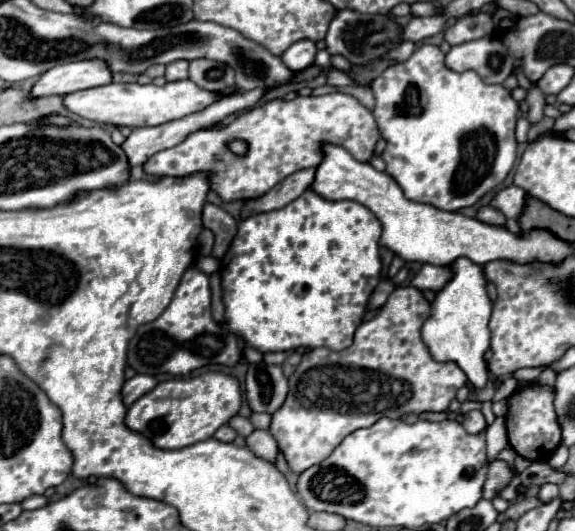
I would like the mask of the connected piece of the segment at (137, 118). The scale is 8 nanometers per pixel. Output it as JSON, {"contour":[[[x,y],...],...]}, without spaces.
{"contour":[[[183,79],[175,83],[167,83],[163,87],[157,87],[153,83],[139,85],[139,83],[107,83],[101,87],[91,87],[83,91],[75,91],[69,95],[63,95],[63,105],[89,121],[105,123],[105,125],[127,125],[127,127],[147,127],[147,125],[161,125],[167,121],[175,121],[181,117],[187,117],[191,113],[197,113],[211,105],[213,101],[221,99],[219,95],[205,91],[197,87],[193,81]]]}

